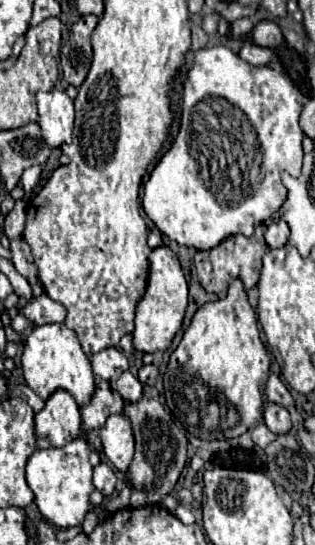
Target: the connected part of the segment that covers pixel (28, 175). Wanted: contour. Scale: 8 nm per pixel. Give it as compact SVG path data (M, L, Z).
M31 166L23 172L21 176L21 186L25 192L31 192L35 188L35 184L39 182L39 174L41 174L41 166Z

